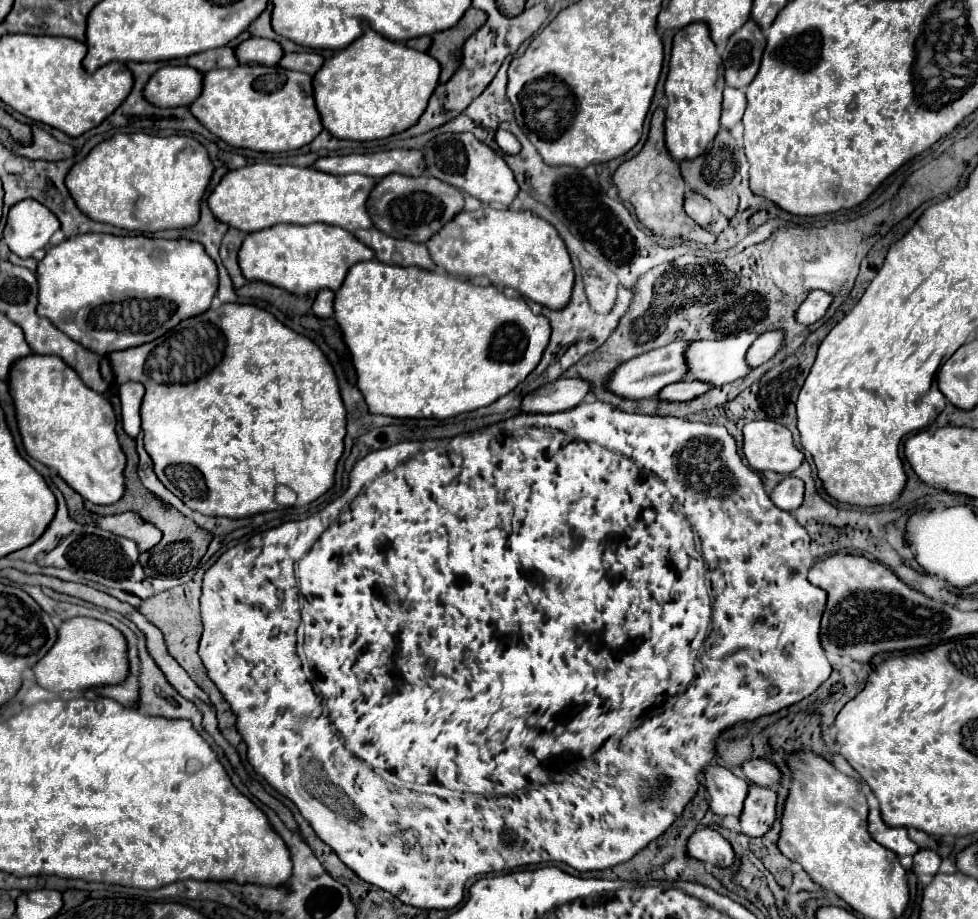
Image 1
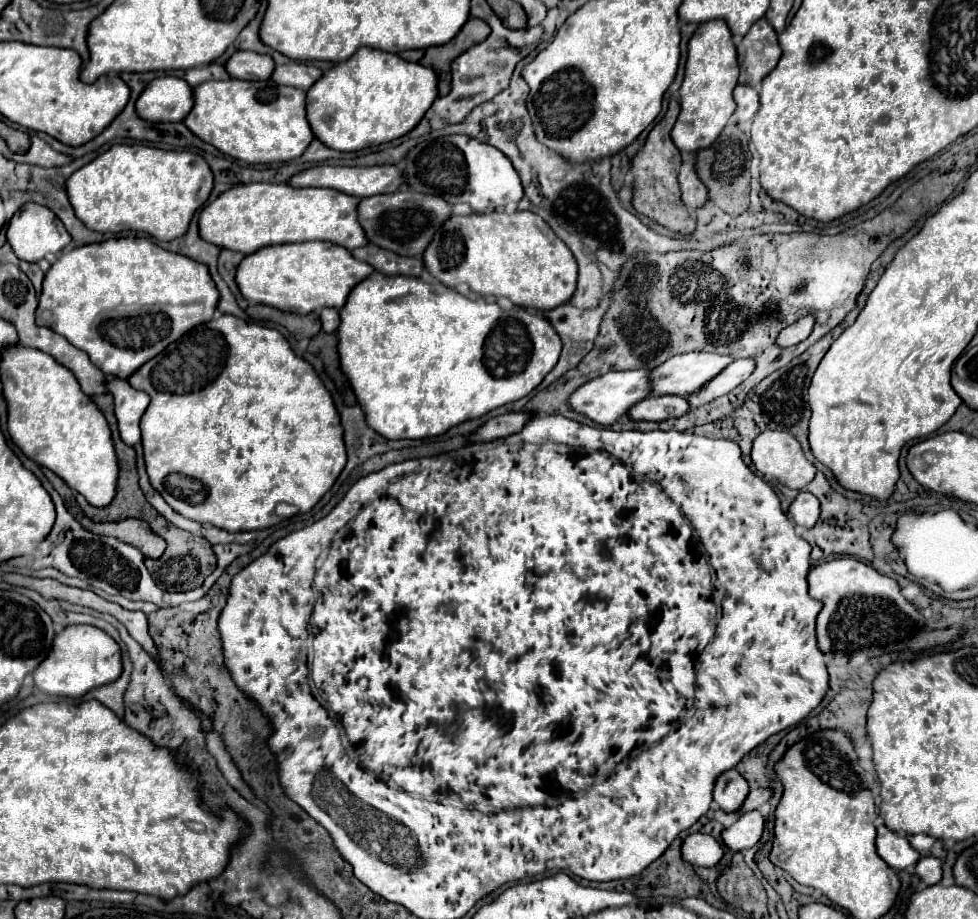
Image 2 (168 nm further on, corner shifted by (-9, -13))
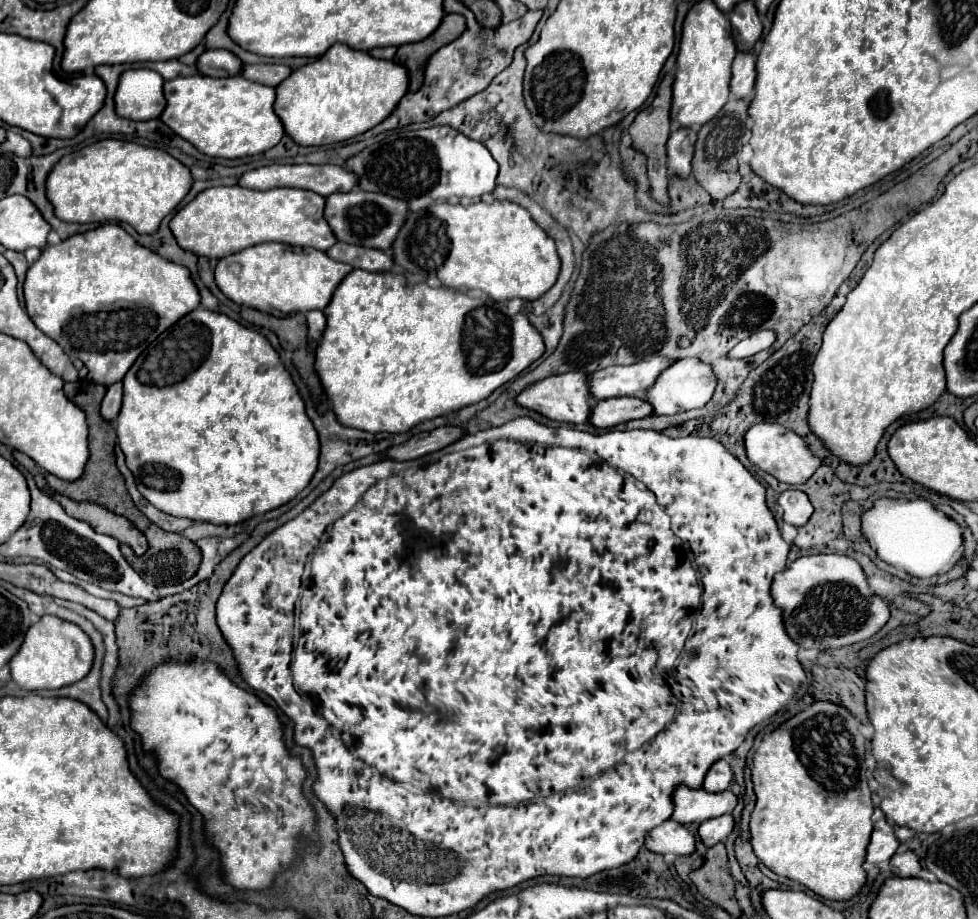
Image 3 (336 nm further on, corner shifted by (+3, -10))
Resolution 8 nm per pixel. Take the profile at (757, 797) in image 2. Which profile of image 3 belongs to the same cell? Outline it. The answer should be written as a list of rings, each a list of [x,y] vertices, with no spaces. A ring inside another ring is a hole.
[[[677,786],[673,790],[673,820],[681,824],[691,822],[703,822],[707,818],[723,816],[725,812],[731,812],[737,804],[737,796],[731,790],[723,792],[707,792],[705,788],[689,788],[689,786]]]

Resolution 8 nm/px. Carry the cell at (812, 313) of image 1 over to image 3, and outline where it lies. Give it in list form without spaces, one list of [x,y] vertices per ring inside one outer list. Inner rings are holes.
[[[759,330],[759,332],[753,332],[751,336],[747,336],[745,340],[741,340],[731,352],[729,352],[729,358],[733,360],[739,360],[739,358],[747,358],[747,356],[753,356],[765,348],[771,346],[771,342],[775,342],[775,334],[769,330]]]

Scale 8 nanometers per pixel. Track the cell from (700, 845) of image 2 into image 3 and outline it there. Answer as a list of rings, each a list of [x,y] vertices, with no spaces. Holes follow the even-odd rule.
[[[669,818],[649,832],[645,838],[645,848],[657,854],[685,856],[695,850],[695,838],[685,826]]]

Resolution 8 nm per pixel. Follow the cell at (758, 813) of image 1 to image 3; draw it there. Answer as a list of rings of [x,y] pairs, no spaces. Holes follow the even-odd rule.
[[[723,814],[719,818],[709,818],[705,820],[701,826],[699,826],[699,836],[701,836],[701,842],[709,848],[717,842],[723,842],[729,832],[733,830],[733,816],[731,814]]]

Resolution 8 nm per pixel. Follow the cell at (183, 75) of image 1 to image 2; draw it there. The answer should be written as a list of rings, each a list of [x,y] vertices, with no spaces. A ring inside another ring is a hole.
[[[157,77],[137,99],[137,115],[147,121],[183,121],[193,109],[193,89],[179,77]]]

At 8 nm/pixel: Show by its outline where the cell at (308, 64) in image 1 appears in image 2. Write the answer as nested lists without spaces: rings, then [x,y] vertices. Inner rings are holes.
[[[289,63],[289,65],[279,65],[273,71],[273,81],[281,81],[281,85],[293,85],[297,89],[309,89],[323,71],[315,65],[303,65],[303,63]]]

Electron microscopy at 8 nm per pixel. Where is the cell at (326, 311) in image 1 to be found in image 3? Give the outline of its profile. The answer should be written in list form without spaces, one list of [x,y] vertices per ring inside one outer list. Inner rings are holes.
[[[319,310],[307,312],[307,328],[309,328],[309,338],[319,342],[321,336],[323,336],[323,330],[325,330],[325,316],[323,316],[323,312],[319,312]]]

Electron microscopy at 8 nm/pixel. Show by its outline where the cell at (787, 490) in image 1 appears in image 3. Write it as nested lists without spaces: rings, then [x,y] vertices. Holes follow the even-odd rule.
[[[795,488],[781,492],[777,498],[777,504],[783,508],[783,520],[793,526],[803,526],[813,514],[813,506],[807,494]]]

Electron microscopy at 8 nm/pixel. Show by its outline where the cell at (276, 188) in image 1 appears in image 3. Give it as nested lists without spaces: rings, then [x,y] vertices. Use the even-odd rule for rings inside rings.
[[[217,186],[197,194],[169,222],[177,244],[197,256],[223,258],[263,242],[281,242],[289,246],[311,246],[315,250],[331,248],[337,238],[323,218],[325,198],[297,188],[251,190],[241,186]]]

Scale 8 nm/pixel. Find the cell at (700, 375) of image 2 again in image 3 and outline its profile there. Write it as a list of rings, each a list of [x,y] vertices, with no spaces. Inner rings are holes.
[[[651,358],[641,360],[629,366],[609,366],[589,374],[589,392],[593,400],[605,400],[613,396],[639,396],[643,398],[645,390],[653,386],[657,374],[665,366],[673,364],[671,358]]]

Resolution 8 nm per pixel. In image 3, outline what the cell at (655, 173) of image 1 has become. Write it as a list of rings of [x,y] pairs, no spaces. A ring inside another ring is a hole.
[[[665,74],[659,88],[657,88],[655,100],[649,106],[645,106],[637,114],[633,124],[629,126],[633,146],[647,156],[647,174],[649,174],[649,180],[651,180],[651,192],[653,192],[653,198],[661,204],[669,202],[669,198],[667,198],[667,150],[665,150],[665,144],[667,144],[667,138],[669,138],[669,128],[671,128],[671,118],[669,118],[669,112],[671,112],[671,84],[673,84],[673,76]]]

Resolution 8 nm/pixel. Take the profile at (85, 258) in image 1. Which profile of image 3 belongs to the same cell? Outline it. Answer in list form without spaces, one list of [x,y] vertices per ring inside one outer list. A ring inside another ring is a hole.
[[[103,224],[89,232],[75,234],[57,246],[47,246],[39,260],[29,266],[23,290],[25,308],[35,326],[53,338],[71,360],[79,358],[85,364],[89,370],[87,380],[103,386],[123,380],[137,356],[157,338],[157,334],[199,306],[199,292],[189,276],[189,270],[157,256],[149,248],[139,246],[117,224]]]

